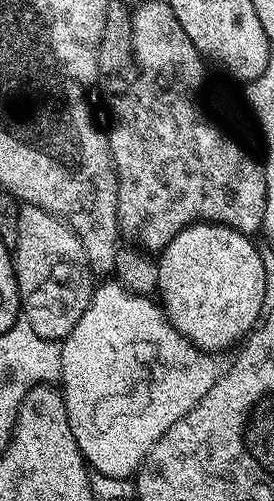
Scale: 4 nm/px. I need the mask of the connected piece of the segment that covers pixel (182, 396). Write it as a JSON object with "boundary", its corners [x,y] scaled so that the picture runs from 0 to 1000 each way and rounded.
{"boundary":[[[423,561],[369,565],[380,567],[369,573],[361,567],[339,579],[336,599],[314,609],[299,633],[285,633],[285,645],[270,649],[270,657],[219,685],[226,737],[219,739],[215,762],[234,764],[226,786],[241,808],[241,832],[255,840],[255,864],[270,864],[270,880],[296,904],[307,906],[310,924],[347,946],[391,948],[409,960],[453,960],[464,948],[467,954],[493,950],[496,940],[511,934],[511,924],[533,912],[533,904],[547,904],[547,896],[562,896],[577,872],[591,872],[591,864],[606,864],[606,856],[620,856],[620,848],[635,848],[635,840],[679,832],[679,824],[693,824],[693,816],[708,816],[708,808],[723,808],[723,800],[737,800],[737,792],[752,792],[752,784],[766,784],[766,776],[810,747],[810,733],[788,727],[792,711],[785,707],[734,701],[664,665],[650,665],[650,657],[635,657],[635,649],[599,627],[595,611],[566,595],[536,589],[496,589],[482,581],[464,581],[456,573],[442,573]]]}

